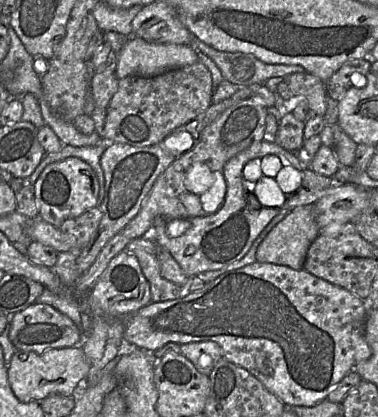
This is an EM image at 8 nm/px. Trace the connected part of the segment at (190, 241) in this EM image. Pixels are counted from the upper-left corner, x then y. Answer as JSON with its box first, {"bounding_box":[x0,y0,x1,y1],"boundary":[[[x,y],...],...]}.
{"bounding_box":[142,138,308,277],"boundary":[[[266,138],[263,141],[255,142],[249,148],[231,158],[223,167],[222,174],[226,181],[226,195],[223,205],[217,212],[201,217],[157,219],[147,234],[148,236],[142,237],[150,237],[157,245],[166,248],[188,277],[193,277],[210,270],[219,270],[240,260],[249,251],[254,240],[280,210],[278,207],[266,207],[262,205],[261,208],[257,210],[249,209],[248,207],[247,194],[250,193],[250,183],[245,183],[245,179],[243,179],[243,168],[249,161],[258,158],[261,159],[267,155],[278,156],[284,167],[288,167],[290,162],[298,171],[303,171],[304,168],[308,168],[301,164],[293,152],[278,146],[274,142],[274,138]]]}

